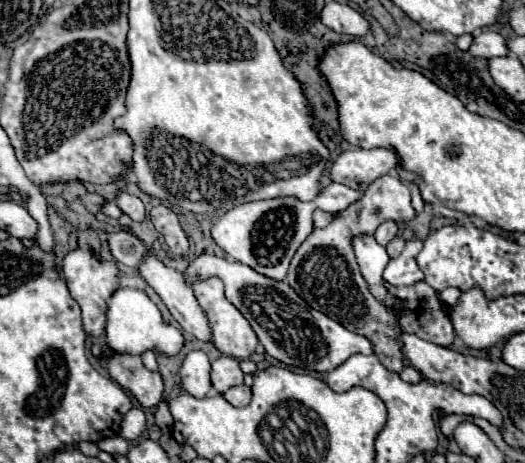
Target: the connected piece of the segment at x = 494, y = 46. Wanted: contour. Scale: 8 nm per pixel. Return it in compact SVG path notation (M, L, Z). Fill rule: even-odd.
M483 30L479 36L475 36L469 52L473 56L479 56L479 58L485 58L485 60L491 60L491 58L497 58L497 56L507 56L509 54L507 40L501 34L491 32L491 30Z

